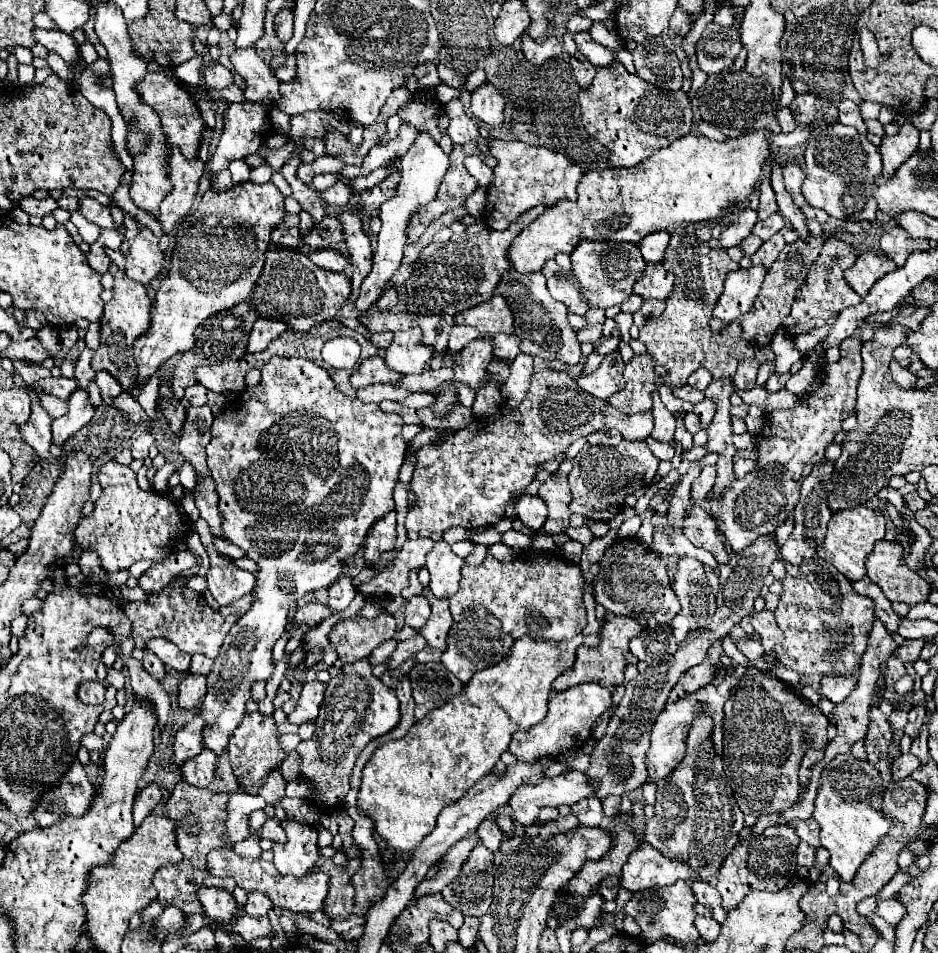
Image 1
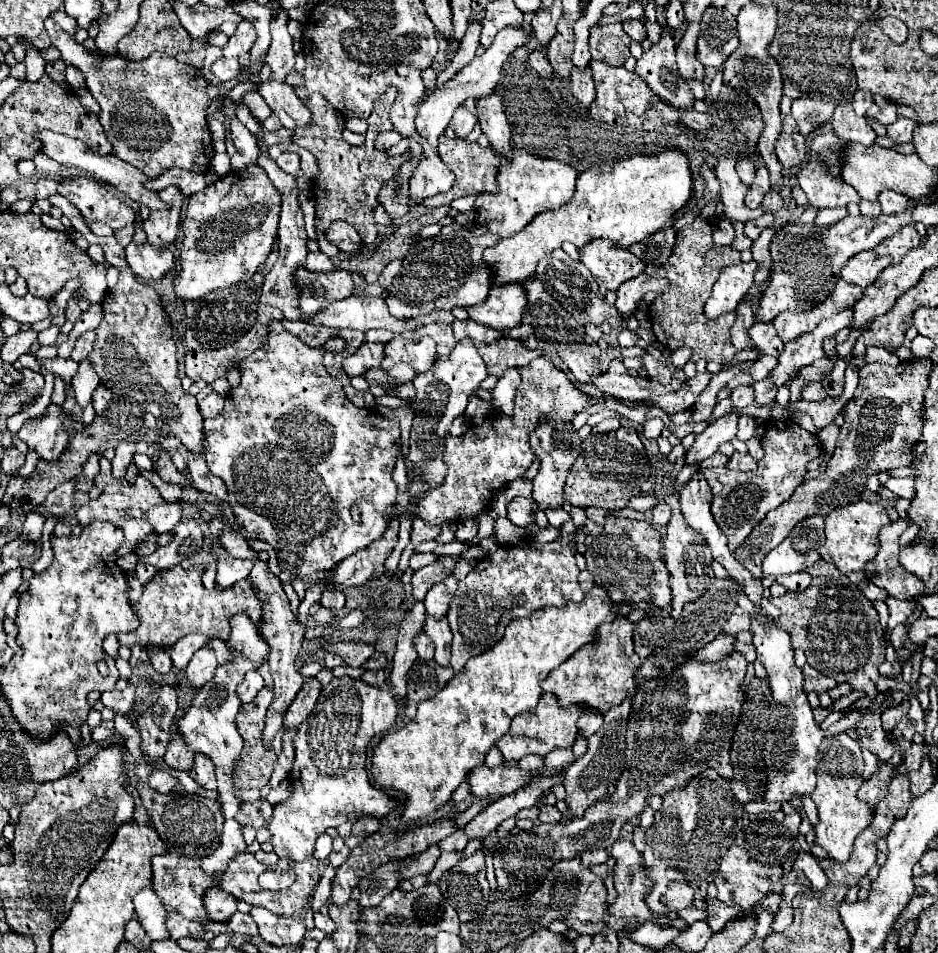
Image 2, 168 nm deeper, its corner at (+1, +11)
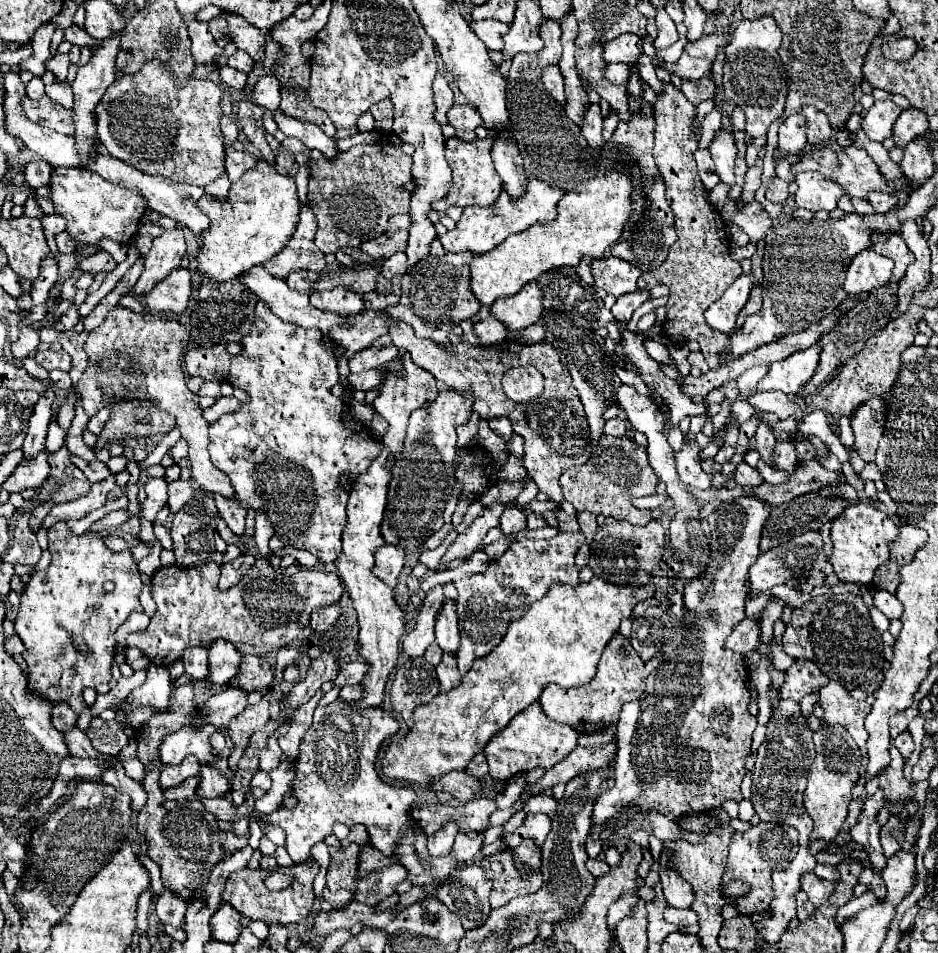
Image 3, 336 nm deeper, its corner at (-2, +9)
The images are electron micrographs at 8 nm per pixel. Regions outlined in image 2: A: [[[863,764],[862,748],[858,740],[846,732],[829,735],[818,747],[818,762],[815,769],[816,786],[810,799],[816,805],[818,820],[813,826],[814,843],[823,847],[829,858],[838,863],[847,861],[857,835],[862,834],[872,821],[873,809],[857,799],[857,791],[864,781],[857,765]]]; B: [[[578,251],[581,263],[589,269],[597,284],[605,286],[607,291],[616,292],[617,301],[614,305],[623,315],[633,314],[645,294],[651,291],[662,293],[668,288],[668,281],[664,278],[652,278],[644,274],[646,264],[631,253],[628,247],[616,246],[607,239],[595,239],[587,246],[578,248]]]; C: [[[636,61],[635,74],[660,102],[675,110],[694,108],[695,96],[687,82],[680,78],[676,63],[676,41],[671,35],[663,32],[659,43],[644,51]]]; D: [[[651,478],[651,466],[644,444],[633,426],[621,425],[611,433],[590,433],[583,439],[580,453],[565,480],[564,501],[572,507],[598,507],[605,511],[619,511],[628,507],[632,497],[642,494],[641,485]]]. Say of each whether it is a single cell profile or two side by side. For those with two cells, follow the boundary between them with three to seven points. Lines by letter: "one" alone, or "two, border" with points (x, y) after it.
A: one
B: two, border (643, 274), (641, 273), (629, 278), (616, 291)
C: one
D: one

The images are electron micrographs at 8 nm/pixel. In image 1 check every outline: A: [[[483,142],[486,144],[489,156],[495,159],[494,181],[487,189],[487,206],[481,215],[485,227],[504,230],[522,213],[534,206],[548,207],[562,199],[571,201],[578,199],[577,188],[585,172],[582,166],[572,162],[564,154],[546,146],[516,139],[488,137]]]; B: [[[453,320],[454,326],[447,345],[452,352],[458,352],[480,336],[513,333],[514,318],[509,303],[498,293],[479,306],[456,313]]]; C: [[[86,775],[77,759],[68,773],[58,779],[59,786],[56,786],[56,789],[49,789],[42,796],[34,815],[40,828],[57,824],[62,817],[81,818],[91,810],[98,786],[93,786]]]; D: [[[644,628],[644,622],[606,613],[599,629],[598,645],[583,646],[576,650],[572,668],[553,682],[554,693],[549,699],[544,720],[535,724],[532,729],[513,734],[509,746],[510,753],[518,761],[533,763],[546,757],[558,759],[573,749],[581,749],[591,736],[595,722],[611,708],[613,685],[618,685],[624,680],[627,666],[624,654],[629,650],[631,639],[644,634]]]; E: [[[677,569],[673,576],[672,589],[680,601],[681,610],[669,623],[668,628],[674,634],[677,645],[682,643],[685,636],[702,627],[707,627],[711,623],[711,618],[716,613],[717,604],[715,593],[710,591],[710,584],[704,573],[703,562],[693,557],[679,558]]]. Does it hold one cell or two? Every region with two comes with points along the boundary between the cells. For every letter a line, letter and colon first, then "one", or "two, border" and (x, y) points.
A: one
B: two, border (454, 325), (470, 325), (481, 335)
C: one
D: two, border (611, 689), (600, 681), (583, 681), (554, 692)
E: one

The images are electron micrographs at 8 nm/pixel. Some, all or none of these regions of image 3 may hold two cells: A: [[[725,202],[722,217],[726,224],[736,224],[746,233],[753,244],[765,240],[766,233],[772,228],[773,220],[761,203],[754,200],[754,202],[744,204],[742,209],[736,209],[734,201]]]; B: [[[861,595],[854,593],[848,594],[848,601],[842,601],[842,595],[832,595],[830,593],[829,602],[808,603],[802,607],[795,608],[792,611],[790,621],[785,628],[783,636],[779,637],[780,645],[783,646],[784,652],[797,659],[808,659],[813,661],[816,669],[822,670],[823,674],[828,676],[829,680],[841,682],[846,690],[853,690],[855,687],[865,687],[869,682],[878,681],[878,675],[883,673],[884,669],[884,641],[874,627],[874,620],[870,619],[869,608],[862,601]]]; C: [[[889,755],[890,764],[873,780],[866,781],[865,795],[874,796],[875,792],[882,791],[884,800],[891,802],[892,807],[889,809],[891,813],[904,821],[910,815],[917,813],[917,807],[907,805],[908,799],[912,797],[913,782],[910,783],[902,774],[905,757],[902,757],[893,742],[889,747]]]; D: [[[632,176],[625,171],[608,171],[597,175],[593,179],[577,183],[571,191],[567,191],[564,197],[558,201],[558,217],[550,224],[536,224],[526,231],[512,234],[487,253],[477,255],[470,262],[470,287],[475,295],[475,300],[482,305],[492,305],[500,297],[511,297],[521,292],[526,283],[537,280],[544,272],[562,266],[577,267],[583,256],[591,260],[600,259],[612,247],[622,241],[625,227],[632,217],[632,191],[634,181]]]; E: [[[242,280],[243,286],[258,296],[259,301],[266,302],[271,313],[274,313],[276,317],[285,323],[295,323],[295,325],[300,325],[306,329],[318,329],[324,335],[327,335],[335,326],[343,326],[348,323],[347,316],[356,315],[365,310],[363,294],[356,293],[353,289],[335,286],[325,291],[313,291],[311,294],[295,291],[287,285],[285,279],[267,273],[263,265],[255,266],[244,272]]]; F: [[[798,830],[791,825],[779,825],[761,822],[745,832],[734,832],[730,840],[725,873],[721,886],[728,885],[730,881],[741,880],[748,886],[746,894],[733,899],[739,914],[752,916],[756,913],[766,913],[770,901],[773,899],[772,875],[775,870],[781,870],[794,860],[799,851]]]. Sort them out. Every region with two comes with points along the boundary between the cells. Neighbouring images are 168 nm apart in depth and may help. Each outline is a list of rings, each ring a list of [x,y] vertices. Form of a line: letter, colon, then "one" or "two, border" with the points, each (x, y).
A: one
B: one
C: one
D: one
E: two, border (309, 294), (309, 302), (315, 308), (338, 312), (346, 316)
F: one

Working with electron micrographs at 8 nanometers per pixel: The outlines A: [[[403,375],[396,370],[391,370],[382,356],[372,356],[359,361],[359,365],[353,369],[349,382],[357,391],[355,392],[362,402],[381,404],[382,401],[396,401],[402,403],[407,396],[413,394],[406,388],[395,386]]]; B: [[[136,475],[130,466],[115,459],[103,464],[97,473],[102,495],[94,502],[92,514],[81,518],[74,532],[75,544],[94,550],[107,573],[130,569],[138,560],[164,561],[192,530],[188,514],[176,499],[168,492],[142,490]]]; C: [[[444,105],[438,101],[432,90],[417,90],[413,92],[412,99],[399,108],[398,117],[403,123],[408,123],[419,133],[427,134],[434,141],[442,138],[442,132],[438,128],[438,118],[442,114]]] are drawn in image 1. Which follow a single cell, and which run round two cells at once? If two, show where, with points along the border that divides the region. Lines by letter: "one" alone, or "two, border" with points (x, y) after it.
A: two, border (393, 384), (391, 382), (378, 382), (361, 387), (357, 391)
B: one
C: one

